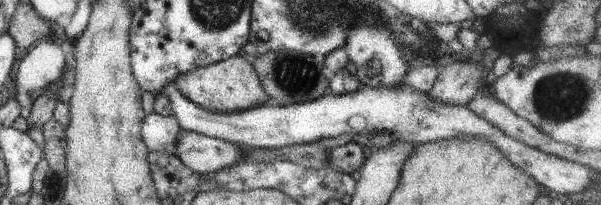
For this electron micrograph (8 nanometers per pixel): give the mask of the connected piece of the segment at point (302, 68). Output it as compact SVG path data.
M343 48L336 49L336 54L326 54L322 57L299 55L296 51L271 51L260 54L258 58L250 59L252 69L255 71L257 80L259 81L262 91L266 97L276 100L279 106L290 105L292 103L304 103L305 101L312 101L313 99L330 94L328 87L329 78L326 78L323 69L323 61L332 60L334 62L342 62L346 60L347 55L344 54Z

